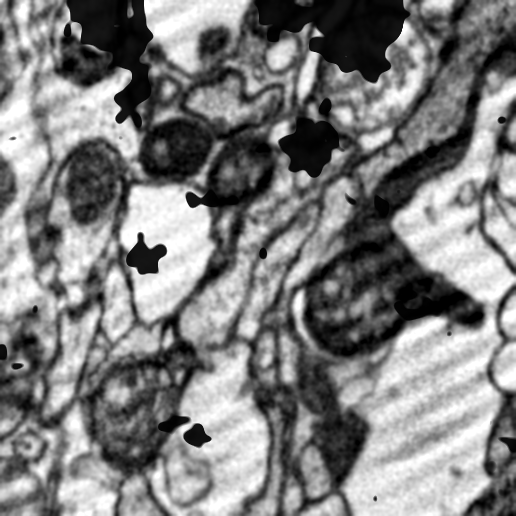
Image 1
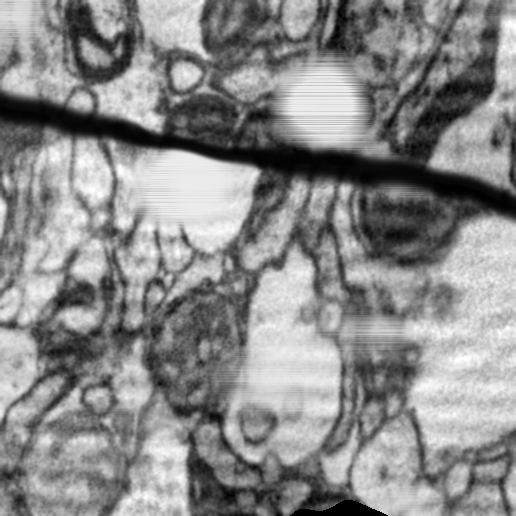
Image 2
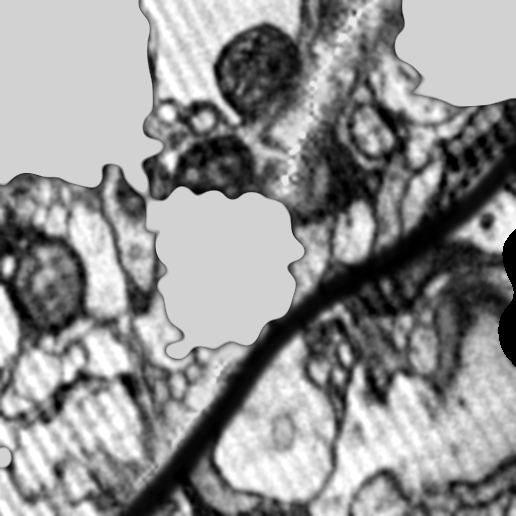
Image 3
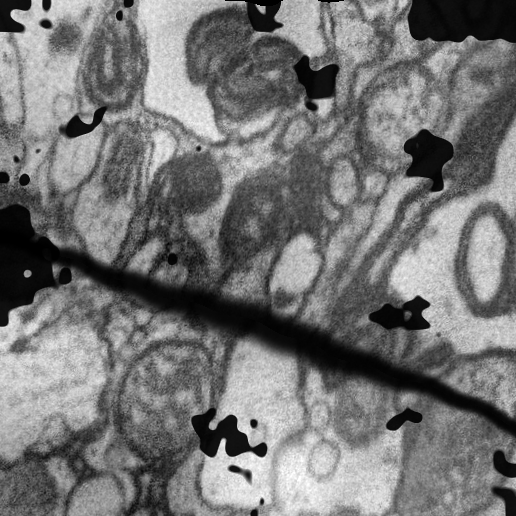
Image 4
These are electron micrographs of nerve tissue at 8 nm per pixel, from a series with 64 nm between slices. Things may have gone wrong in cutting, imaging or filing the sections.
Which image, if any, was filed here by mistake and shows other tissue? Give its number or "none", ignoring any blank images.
none

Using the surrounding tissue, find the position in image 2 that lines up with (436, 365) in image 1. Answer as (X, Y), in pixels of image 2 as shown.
(498, 258)

